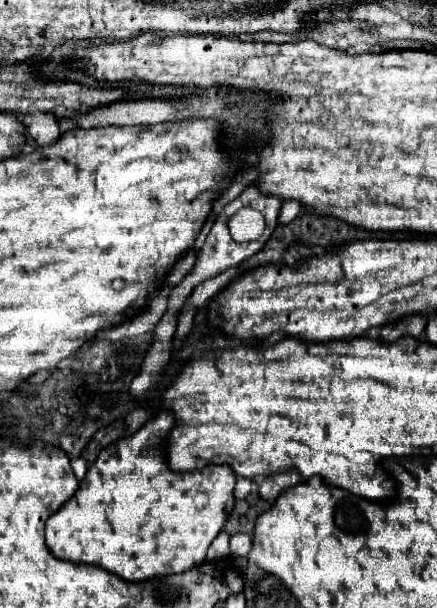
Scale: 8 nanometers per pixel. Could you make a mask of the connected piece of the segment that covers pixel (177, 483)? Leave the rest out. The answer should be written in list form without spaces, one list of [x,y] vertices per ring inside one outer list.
[[[162,409],[156,417],[144,423],[138,433],[122,437],[100,451],[98,459],[88,467],[74,497],[70,497],[68,503],[46,521],[46,545],[50,541],[54,557],[102,567],[130,583],[184,573],[186,569],[204,563],[210,543],[222,531],[234,507],[232,491],[236,475],[228,465],[206,465],[202,471],[172,471],[166,457],[166,439],[172,427],[174,413]]]

